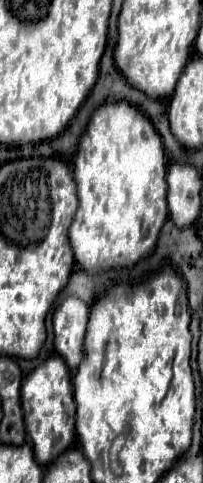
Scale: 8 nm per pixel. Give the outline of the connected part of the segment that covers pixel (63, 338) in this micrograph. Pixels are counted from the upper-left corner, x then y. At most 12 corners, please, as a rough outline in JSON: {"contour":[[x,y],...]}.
{"contour":[[69,296],[53,314],[55,350],[71,370],[83,354],[89,306]]}

